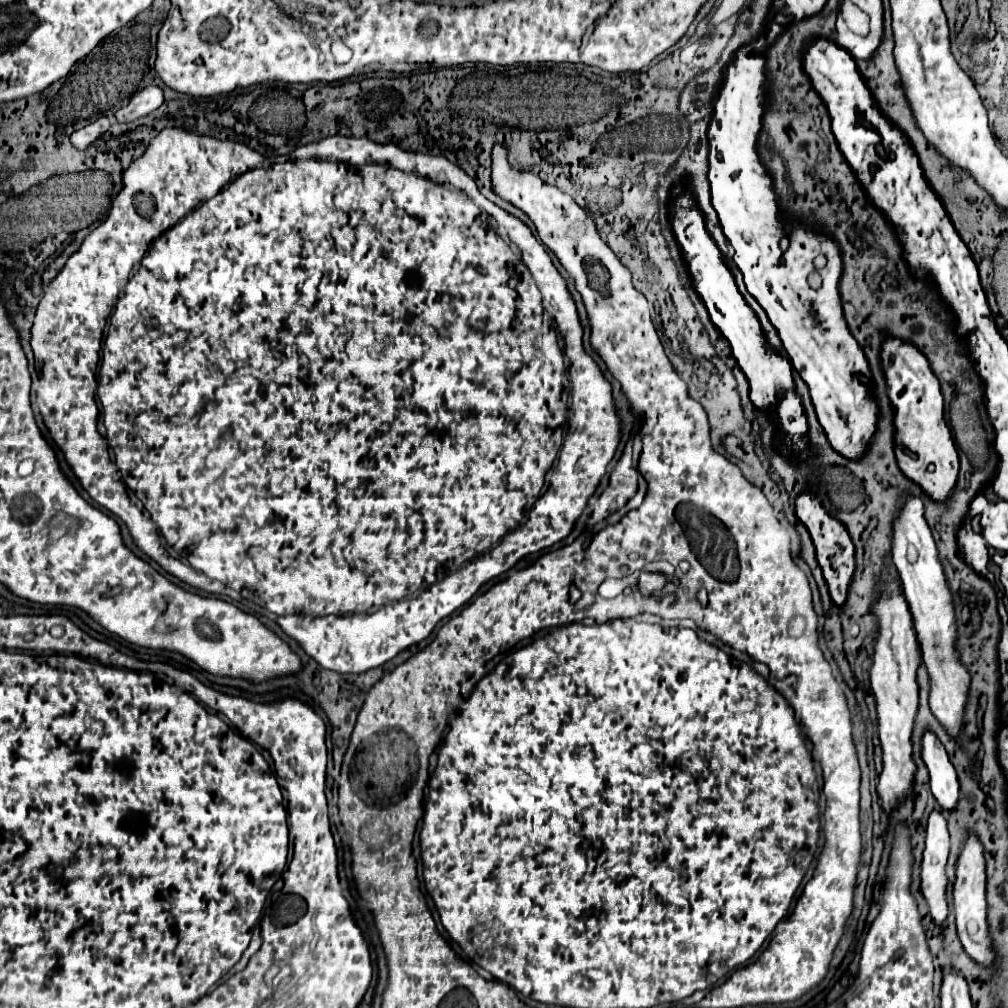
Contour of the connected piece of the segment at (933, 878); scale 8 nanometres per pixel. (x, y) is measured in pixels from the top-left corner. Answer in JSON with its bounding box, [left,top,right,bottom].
[922,810,950,924]

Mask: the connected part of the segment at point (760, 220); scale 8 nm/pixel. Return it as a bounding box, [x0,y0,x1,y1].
[708,34,878,458]

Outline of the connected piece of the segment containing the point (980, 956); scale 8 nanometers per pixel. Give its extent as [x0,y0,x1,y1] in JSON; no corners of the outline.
[952,832,992,966]

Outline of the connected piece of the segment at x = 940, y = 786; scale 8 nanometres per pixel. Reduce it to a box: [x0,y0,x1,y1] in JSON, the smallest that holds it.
[922,730,958,810]

